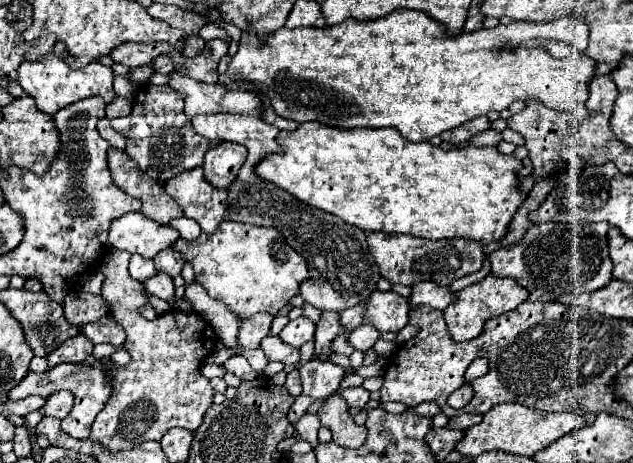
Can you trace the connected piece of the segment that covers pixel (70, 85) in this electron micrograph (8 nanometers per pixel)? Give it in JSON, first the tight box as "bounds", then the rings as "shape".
{"bounds":[17,43,115,113],"shape":[[[57,43],[53,47],[53,59],[51,61],[47,61],[47,63],[25,61],[17,69],[17,83],[25,89],[27,95],[35,97],[39,109],[45,109],[47,113],[57,113],[59,109],[75,103],[75,101],[81,101],[85,97],[91,97],[91,95],[101,95],[105,99],[105,103],[113,101],[115,91],[113,91],[111,67],[101,65],[99,61],[91,61],[89,65],[85,65],[81,69],[73,69],[65,61],[65,57],[67,57],[67,47],[63,43]]]}

